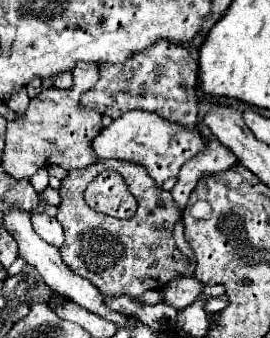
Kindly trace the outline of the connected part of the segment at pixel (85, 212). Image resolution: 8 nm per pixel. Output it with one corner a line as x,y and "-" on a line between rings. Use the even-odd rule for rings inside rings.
122,160
96,162
84,170
70,170
60,186
62,204
56,220
64,228
64,244
60,248
64,264
82,278
88,278
106,296
140,296
146,290
164,288
170,280
184,275
186,258
178,252
172,230
180,220
180,210
170,192
154,186
148,172
136,164
-
106,168
118,172
138,202
138,210
128,220
116,220
86,206
84,188

